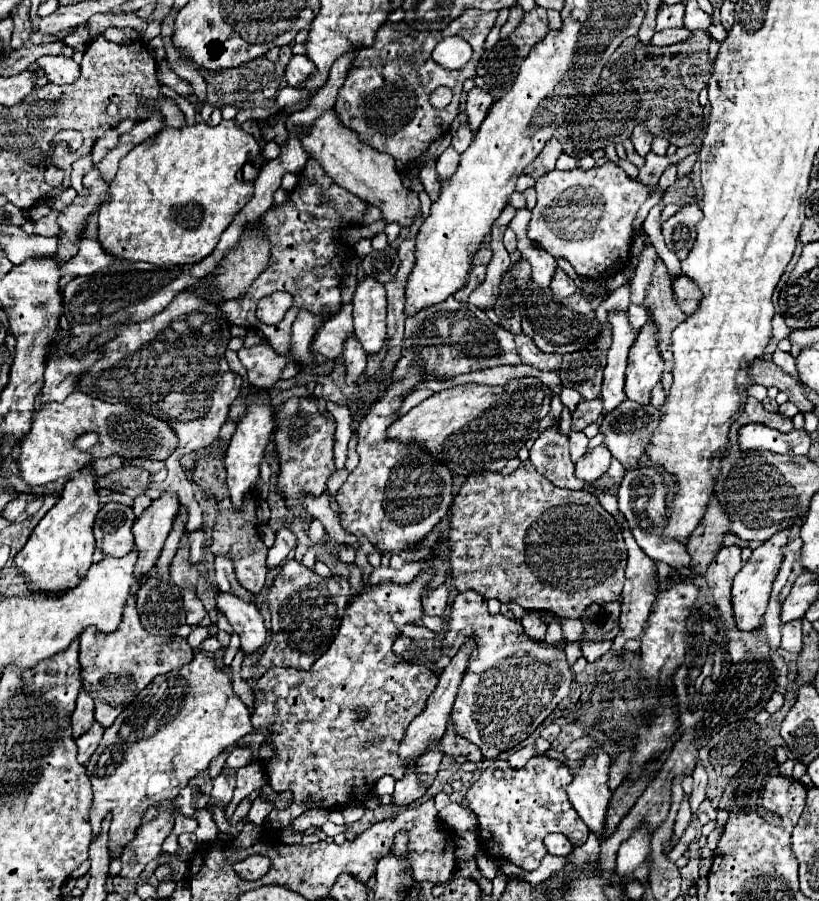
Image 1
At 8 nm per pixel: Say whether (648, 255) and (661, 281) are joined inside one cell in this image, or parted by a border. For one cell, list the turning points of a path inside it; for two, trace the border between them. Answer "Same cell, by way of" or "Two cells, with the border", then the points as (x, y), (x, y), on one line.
Two cells, with the border (644, 305), (645, 298), (647, 297), (647, 288), (651, 283), (651, 276), (655, 271), (656, 261), (658, 257)

